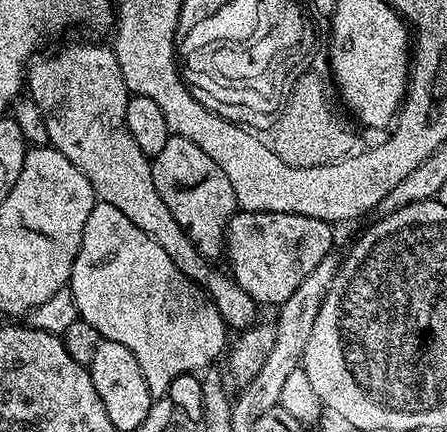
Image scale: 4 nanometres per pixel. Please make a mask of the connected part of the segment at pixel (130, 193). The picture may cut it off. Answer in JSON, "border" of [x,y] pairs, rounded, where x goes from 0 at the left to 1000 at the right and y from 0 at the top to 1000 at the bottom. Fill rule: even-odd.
{"border":[[[168,95],[107,132],[81,130],[63,148],[56,206],[65,231],[92,248],[112,343],[136,350],[199,414],[215,458],[262,479],[298,525],[315,525],[394,618],[472,690],[510,764],[541,766],[573,750],[570,697],[517,637],[472,616],[479,611],[405,535],[405,521],[369,479],[369,461],[351,451],[338,373],[306,340],[280,285],[289,208],[255,111],[246,102]]]}

